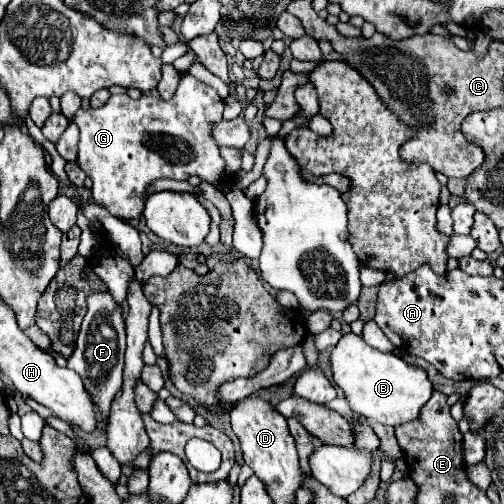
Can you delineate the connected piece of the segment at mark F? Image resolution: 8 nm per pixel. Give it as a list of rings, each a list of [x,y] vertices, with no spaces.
[[[95,290],[93,294],[87,296],[87,314],[83,316],[83,324],[79,330],[79,338],[75,344],[75,350],[71,354],[71,358],[67,360],[67,366],[71,370],[75,370],[81,378],[83,384],[87,384],[87,390],[91,392],[95,406],[99,408],[99,412],[107,418],[107,410],[111,406],[111,400],[115,398],[115,394],[121,388],[121,376],[123,376],[123,352],[125,352],[125,320],[123,320],[123,308],[113,300],[113,296],[109,294],[109,290]]]

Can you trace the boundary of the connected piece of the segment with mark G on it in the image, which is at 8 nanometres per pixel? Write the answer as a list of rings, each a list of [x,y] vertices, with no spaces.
[[[189,72],[183,74],[181,86],[175,96],[165,102],[151,94],[143,94],[139,100],[129,98],[127,94],[113,94],[103,108],[79,110],[73,116],[73,122],[81,130],[79,140],[79,158],[77,164],[93,180],[91,196],[99,206],[105,206],[113,216],[119,218],[139,218],[145,204],[145,188],[149,182],[159,178],[187,180],[189,176],[199,176],[211,184],[231,184],[233,174],[227,172],[225,160],[219,154],[219,146],[213,140],[213,126],[221,120],[223,98],[211,86],[199,82]]]

